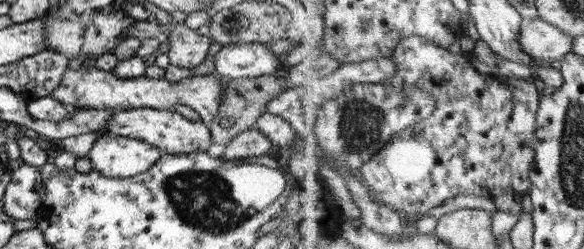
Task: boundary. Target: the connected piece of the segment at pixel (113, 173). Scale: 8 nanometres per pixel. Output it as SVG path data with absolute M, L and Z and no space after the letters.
M102 135L98 137L91 147L86 158L91 162L91 170L107 178L129 178L139 173L144 173L151 165L158 161L163 152L159 152L155 145L151 146L136 138L129 137L109 137Z

